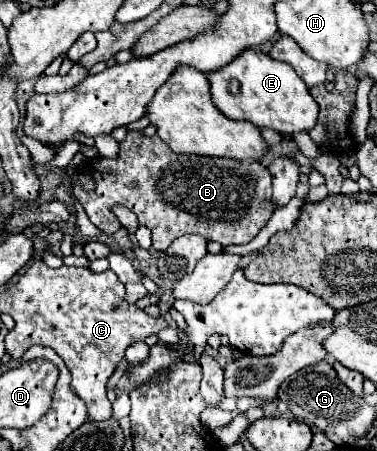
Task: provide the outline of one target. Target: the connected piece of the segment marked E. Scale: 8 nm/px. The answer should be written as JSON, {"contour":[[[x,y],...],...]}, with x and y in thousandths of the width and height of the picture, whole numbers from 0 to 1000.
{"contour":[[[660,109],[660,118],[639,118],[618,144],[597,144],[597,153],[554,162],[549,171],[560,180],[560,215],[570,237],[618,268],[660,268],[687,286],[719,282],[751,299],[820,290],[841,277],[846,233],[825,215],[814,188],[772,144],[724,135],[703,118]]]}

